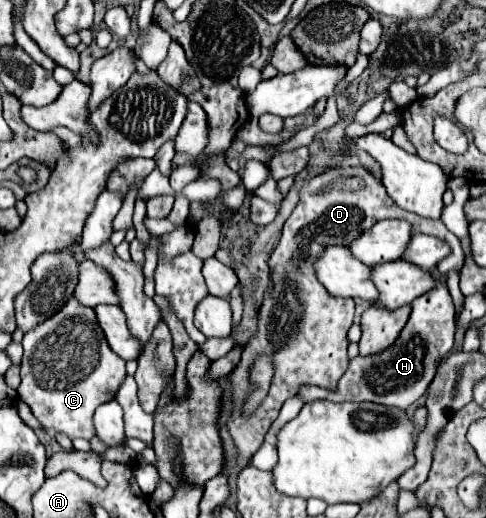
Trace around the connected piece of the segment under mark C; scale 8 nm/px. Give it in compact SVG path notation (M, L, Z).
M69 299L67 305L59 313L55 313L51 319L31 329L29 333L25 333L23 349L25 353L21 361L21 385L17 393L31 407L33 415L43 425L45 433L51 439L55 439L59 433L65 433L69 439L77 439L77 437L93 439L95 437L95 427L93 427L95 409L111 401L127 377L125 361L109 349L105 335L101 327L97 325L93 309L83 307L75 299Z

